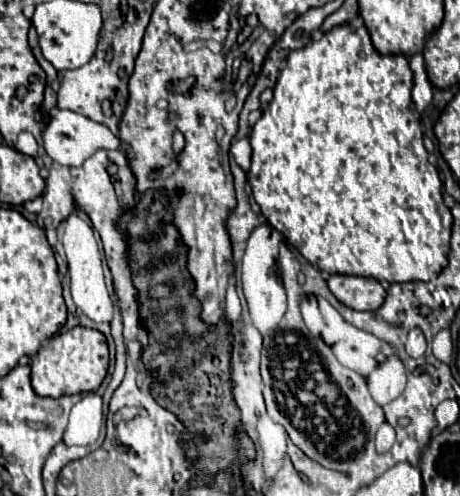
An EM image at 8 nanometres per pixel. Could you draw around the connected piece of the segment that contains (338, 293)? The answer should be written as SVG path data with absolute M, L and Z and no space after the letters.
M334 274L328 278L330 292L352 310L376 310L386 300L386 290L378 280Z

